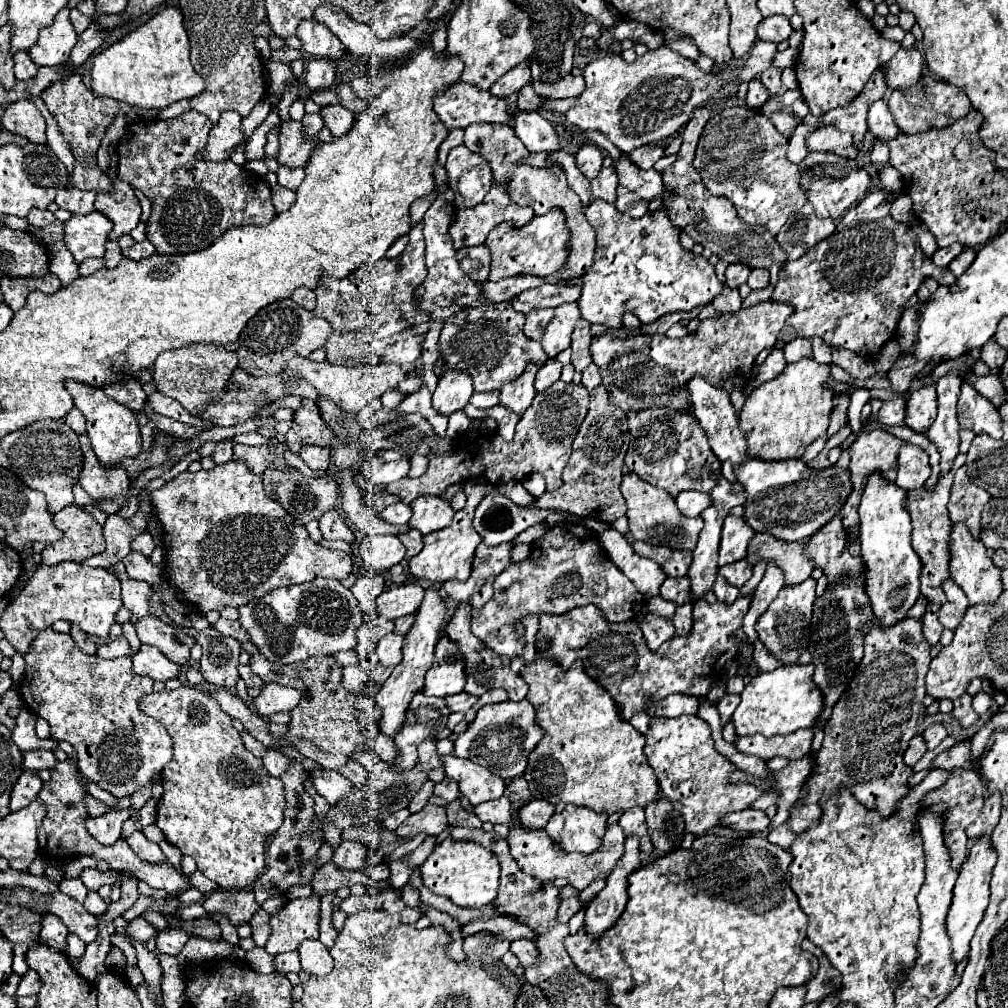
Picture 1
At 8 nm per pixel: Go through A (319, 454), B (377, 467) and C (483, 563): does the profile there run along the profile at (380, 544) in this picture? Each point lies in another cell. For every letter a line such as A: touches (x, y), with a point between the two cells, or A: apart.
A: apart
B: apart
C: apart

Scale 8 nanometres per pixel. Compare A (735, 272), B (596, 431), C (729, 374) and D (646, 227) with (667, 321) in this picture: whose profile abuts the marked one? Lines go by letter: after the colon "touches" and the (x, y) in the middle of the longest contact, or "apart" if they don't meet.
A: apart
B: apart
C: touches (652, 334)
D: touches (672, 312)

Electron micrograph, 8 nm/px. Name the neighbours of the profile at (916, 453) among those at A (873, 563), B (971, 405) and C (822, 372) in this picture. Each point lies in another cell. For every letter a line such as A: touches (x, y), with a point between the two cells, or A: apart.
A: touches (900, 487)
B: apart
C: apart

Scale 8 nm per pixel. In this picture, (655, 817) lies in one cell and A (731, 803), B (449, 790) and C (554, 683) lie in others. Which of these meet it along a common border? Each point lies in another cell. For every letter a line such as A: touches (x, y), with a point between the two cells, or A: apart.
A: touches (675, 808)
B: apart
C: touches (653, 799)

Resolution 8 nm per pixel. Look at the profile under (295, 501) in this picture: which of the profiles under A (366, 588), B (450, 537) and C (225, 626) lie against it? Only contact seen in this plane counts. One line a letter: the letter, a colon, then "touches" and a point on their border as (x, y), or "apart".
A: apart
B: apart
C: apart

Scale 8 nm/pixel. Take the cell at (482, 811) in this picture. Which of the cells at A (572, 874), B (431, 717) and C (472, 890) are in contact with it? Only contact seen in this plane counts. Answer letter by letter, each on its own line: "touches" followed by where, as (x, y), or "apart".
A: touches (510, 810)
B: apart
C: apart

